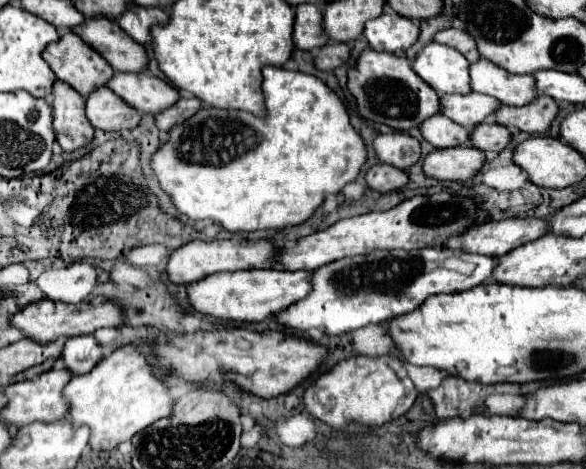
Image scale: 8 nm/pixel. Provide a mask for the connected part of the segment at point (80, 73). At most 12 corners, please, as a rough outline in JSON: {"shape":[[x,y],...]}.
{"shape":[[68,31],[42,57],[60,81],[90,95],[116,73]]}

